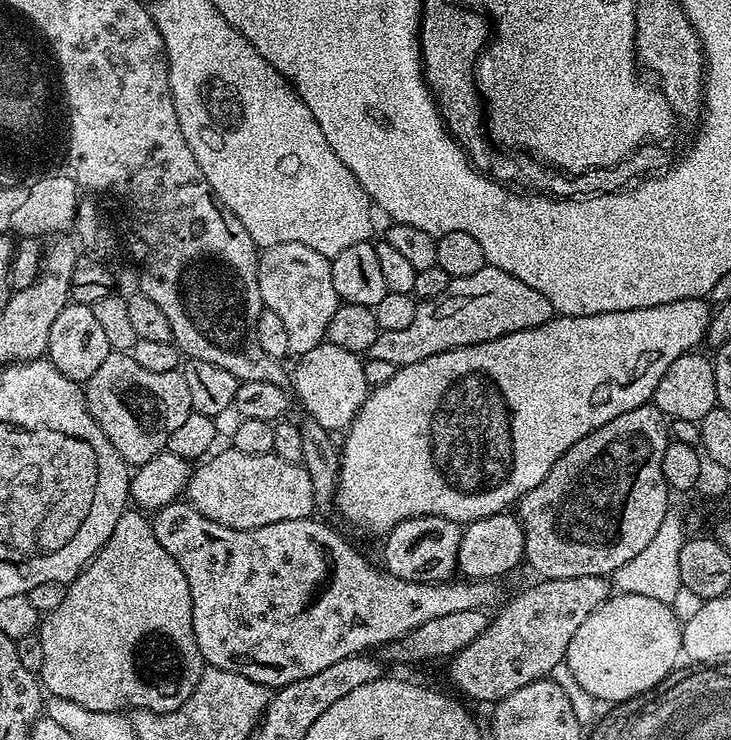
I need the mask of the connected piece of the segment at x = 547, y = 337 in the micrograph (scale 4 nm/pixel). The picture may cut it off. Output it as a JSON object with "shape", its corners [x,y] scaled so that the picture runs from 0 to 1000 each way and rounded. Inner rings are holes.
{"shape":[[[933,403],[927,408],[911,408],[906,414],[884,414],[878,419],[845,419],[844,422],[830,422],[829,424],[807,424],[806,427],[767,427],[756,426],[741,441],[726,443],[725,446],[709,446],[703,451],[692,451],[687,457],[676,457],[670,462],[659,462],[648,468],[632,468],[627,473],[610,473],[605,478],[594,478],[588,484],[583,484],[577,489],[566,489],[554,497],[543,497],[539,511],[534,511],[534,516],[528,516],[517,524],[505,528],[499,538],[498,546],[492,555],[488,557],[486,565],[473,580],[473,591],[468,595],[465,605],[465,651],[461,659],[461,682],[468,682],[468,689],[484,705],[491,705],[506,719],[520,719],[528,722],[539,711],[544,711],[544,705],[560,703],[568,697],[603,697],[611,703],[620,703],[624,708],[639,711],[647,708],[650,703],[658,703],[666,697],[674,697],[683,692],[699,688],[717,669],[725,662],[731,662],[731,657],[736,657],[736,651],[741,651],[741,646],[747,646],[747,641],[752,641],[752,635],[758,630],[758,624],[763,624],[763,619],[769,619],[769,614],[774,614],[774,608],[780,608],[780,603],[785,603],[785,597],[791,597],[796,592],[802,592],[802,586],[807,586],[813,581],[818,581],[818,576],[829,576],[829,570],[840,570],[840,565],[845,565],[845,559],[856,559],[856,554],[867,554],[873,549],[888,545],[895,532],[895,527],[900,522],[900,516],[906,511],[906,505],[911,505],[911,500],[917,500],[917,489],[922,489],[922,484],[927,484],[933,478],[945,476],[959,469],[960,461],[969,453],[969,436],[974,434],[975,418],[971,415],[967,404],[959,403]]]}

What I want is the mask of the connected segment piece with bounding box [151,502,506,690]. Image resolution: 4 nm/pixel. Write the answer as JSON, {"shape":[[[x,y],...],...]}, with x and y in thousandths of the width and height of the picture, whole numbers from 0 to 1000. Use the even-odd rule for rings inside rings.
{"shape":[[[256,678],[228,681],[212,688],[211,696],[207,699],[211,727],[216,727],[216,732],[222,732],[227,749],[233,749],[233,754],[238,754],[238,759],[244,759],[244,765],[249,765],[249,776],[254,776],[254,786],[260,792],[260,808],[263,809],[265,862],[271,862],[271,878],[276,878],[276,889],[283,901],[331,911],[337,916],[342,916],[342,922],[361,924],[368,932],[390,930],[397,922],[408,922],[408,916],[424,916],[424,911],[436,911],[438,907],[446,905],[446,900],[457,900],[457,895],[468,895],[468,889],[491,886],[509,878],[503,876],[524,877],[525,872],[535,865],[549,865],[561,851],[577,846],[577,841],[588,841],[588,835],[605,835],[610,830],[622,830],[625,824],[648,824],[650,822],[673,824],[691,815],[692,804],[689,805],[689,800],[683,795],[679,784],[644,785],[639,781],[624,781],[617,786],[573,789],[535,778],[518,766],[514,769],[484,736],[475,735],[451,709],[442,708],[440,704],[432,701],[438,700],[393,703],[391,705],[375,705],[369,711],[353,711],[347,716],[326,716],[315,711],[304,711],[298,705],[271,695],[271,689]]]}

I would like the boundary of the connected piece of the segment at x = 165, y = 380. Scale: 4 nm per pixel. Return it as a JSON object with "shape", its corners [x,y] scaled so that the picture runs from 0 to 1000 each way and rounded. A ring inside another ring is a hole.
{"shape":[[[155,473],[145,489],[123,505],[114,527],[129,570],[140,576],[140,586],[150,592],[156,608],[161,608],[176,630],[205,624],[226,609],[233,586],[238,586],[238,581],[244,581],[264,557],[250,501],[211,505],[189,495],[189,489],[172,476]]]}

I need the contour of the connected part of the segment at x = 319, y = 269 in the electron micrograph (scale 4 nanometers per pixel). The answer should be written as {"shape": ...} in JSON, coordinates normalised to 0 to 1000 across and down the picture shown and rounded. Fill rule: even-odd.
{"shape":[[[386,327],[354,342],[353,392],[363,418],[386,430],[397,462],[397,477],[406,482],[443,464],[451,430],[457,430],[468,409],[457,392],[453,350],[435,343],[435,338],[424,338],[424,332],[413,332],[413,327]]]}

